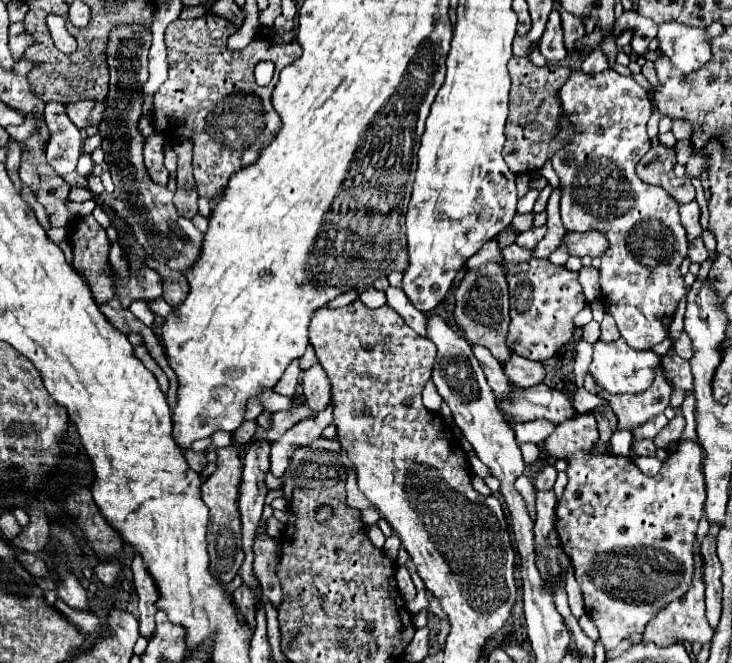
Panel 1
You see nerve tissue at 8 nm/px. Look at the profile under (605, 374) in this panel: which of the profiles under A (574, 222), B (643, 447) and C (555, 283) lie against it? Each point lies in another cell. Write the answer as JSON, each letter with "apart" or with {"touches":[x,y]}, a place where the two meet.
{"A":{"touches":[631,347]},"B":"apart","C":"apart"}

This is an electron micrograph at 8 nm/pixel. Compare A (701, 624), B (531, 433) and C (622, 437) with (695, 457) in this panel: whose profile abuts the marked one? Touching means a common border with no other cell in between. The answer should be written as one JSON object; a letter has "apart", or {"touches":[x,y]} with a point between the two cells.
{"A":{"touches":[683,593]},"B":{"touches":[548,436]},"C":{"touches":[620,455]}}

